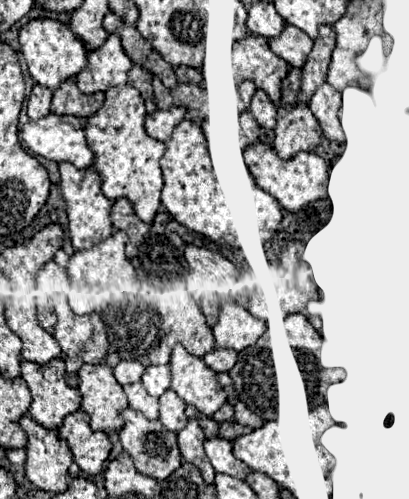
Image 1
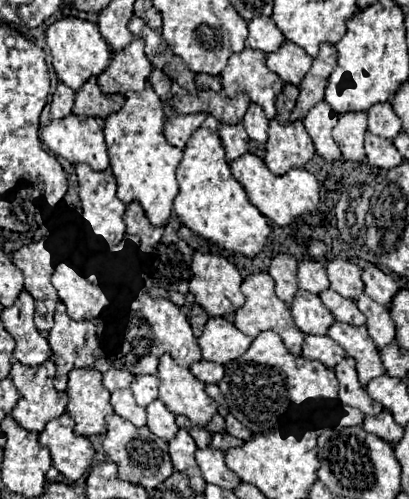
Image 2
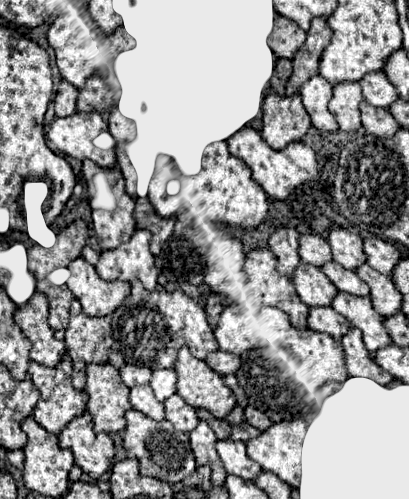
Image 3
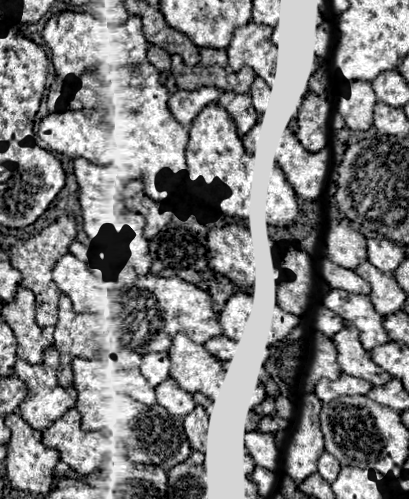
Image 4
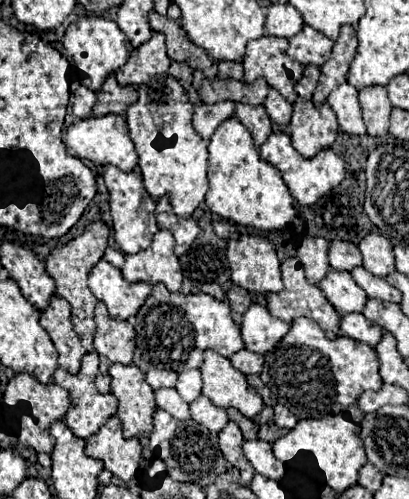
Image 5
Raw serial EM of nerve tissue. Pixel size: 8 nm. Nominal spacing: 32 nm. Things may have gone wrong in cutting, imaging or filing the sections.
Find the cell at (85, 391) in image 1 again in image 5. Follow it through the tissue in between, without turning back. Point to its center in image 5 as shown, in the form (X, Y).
(137, 408)

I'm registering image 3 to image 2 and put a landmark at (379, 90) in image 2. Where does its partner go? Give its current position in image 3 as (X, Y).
(373, 62)

